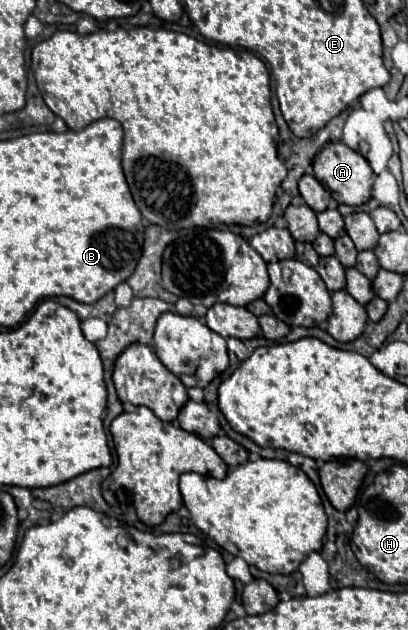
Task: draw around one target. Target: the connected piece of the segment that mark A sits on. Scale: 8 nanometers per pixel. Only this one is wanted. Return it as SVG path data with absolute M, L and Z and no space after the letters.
M337 141L337 143L329 143L313 161L313 173L317 177L317 181L321 181L333 195L333 199L337 203L345 203L351 207L359 207L363 203L367 203L371 199L371 191L373 191L373 181L375 181L375 173L369 167L367 159L349 149L345 143Z

